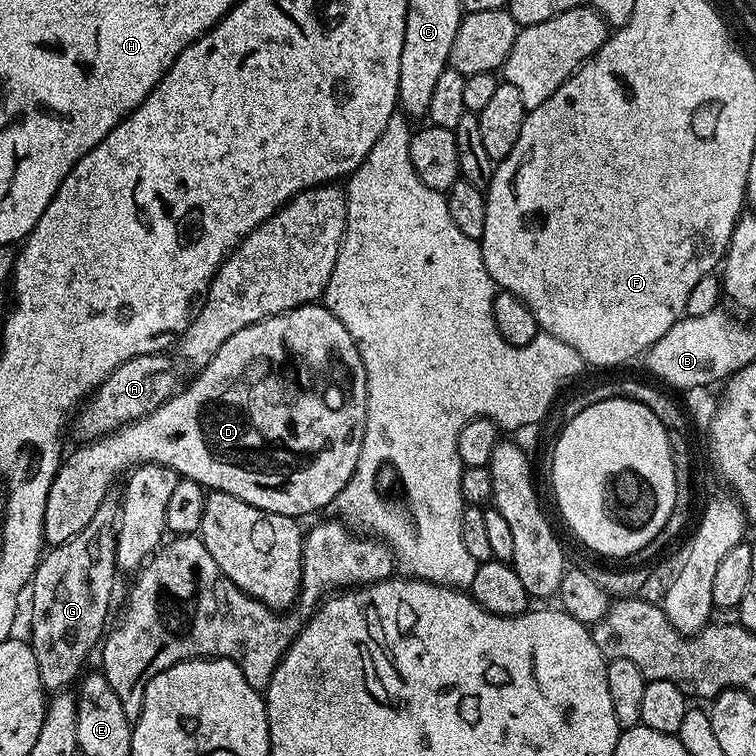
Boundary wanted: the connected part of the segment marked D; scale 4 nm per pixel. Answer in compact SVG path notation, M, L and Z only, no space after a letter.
M323 303L304 304L300 308L246 326L238 330L238 334L230 334L230 338L226 338L226 342L218 346L218 354L214 354L207 366L199 369L195 375L196 381L189 388L181 387L175 396L171 396L165 404L155 408L148 416L125 424L123 428L108 436L81 443L80 449L69 456L67 453L60 469L56 471L50 494L46 494L46 514L42 522L45 545L64 544L70 538L74 538L74 534L78 534L84 529L86 522L94 518L94 510L98 510L98 506L102 506L102 502L113 491L112 483L116 479L119 481L125 473L141 464L164 464L170 470L174 470L177 476L198 482L205 490L234 494L234 498L242 498L242 502L258 506L258 510L270 510L274 514L286 514L297 518L305 518L304 516L318 511L319 508L327 509L335 495L346 486L346 482L350 482L358 466L358 450L362 446L366 430L366 370L362 366L358 346L354 338L350 338L350 330L346 330L346 326L342 326L342 322L338 322L338 318L334 318L334 314L330 314L330 310L324 307Z

